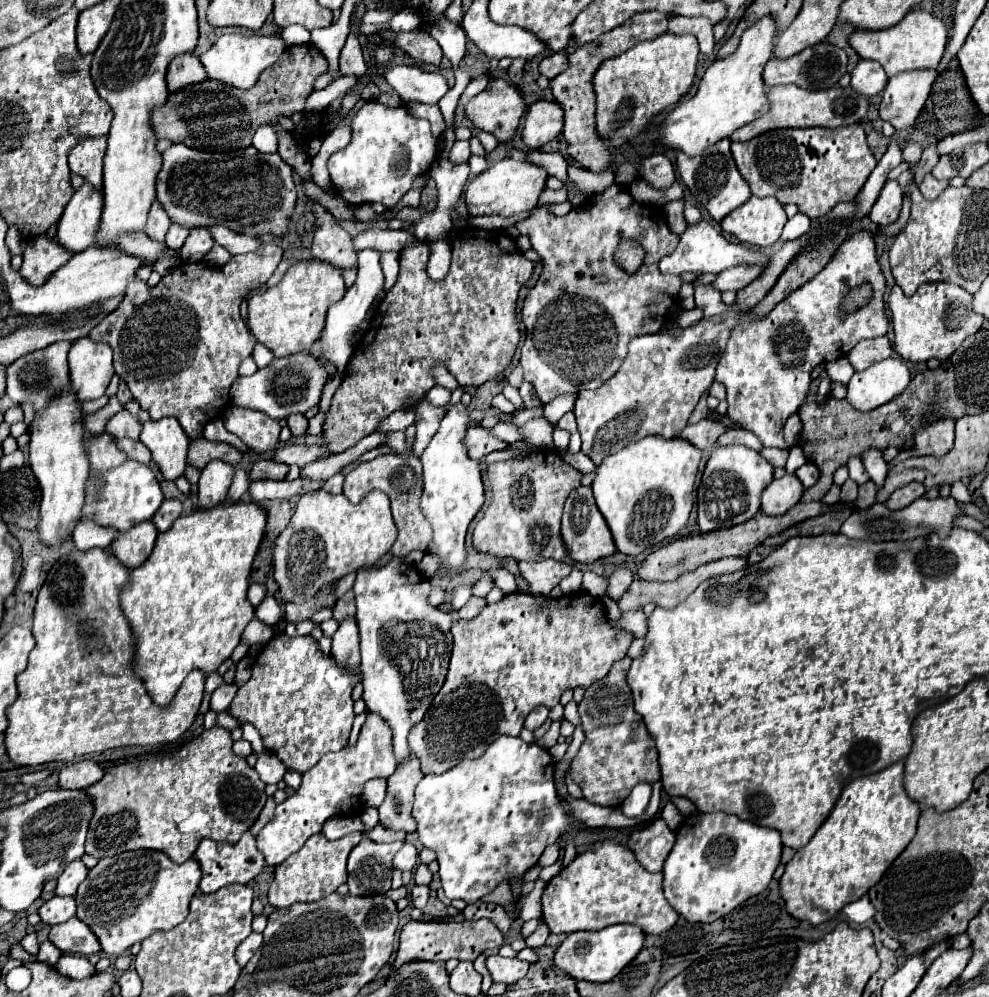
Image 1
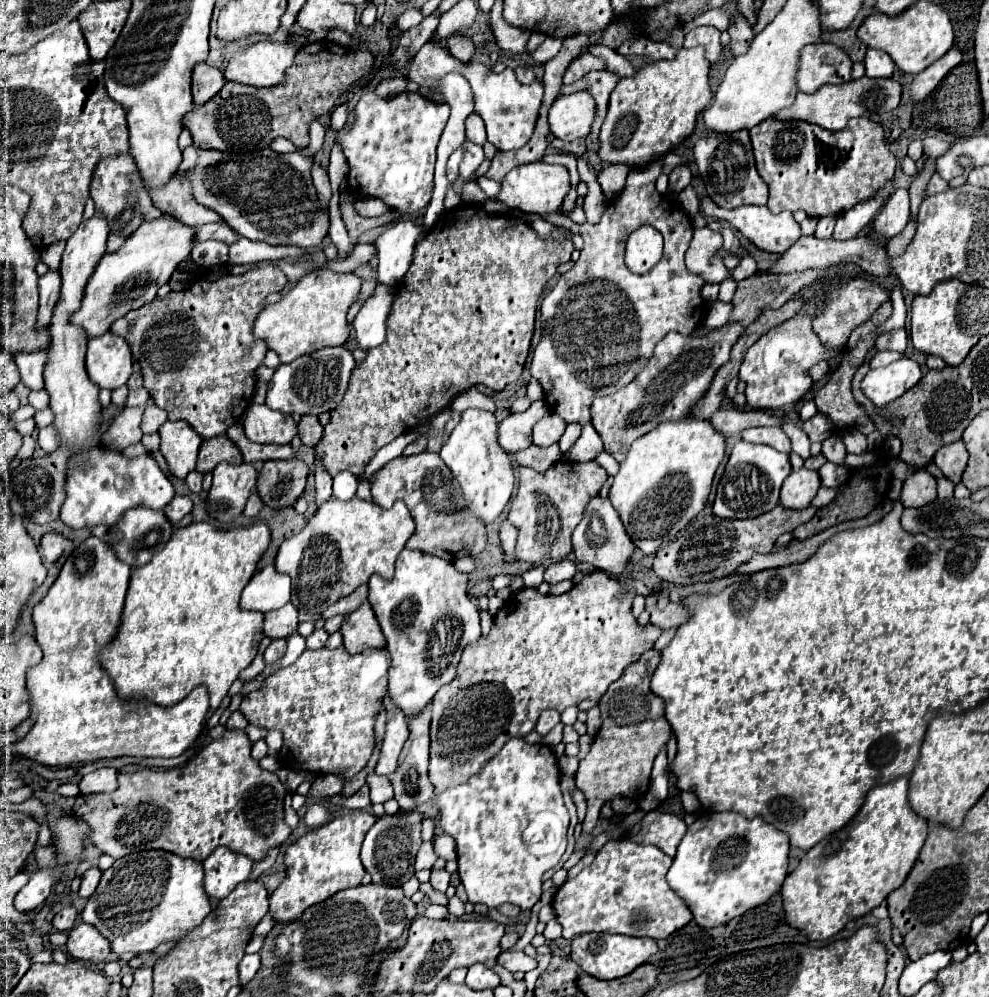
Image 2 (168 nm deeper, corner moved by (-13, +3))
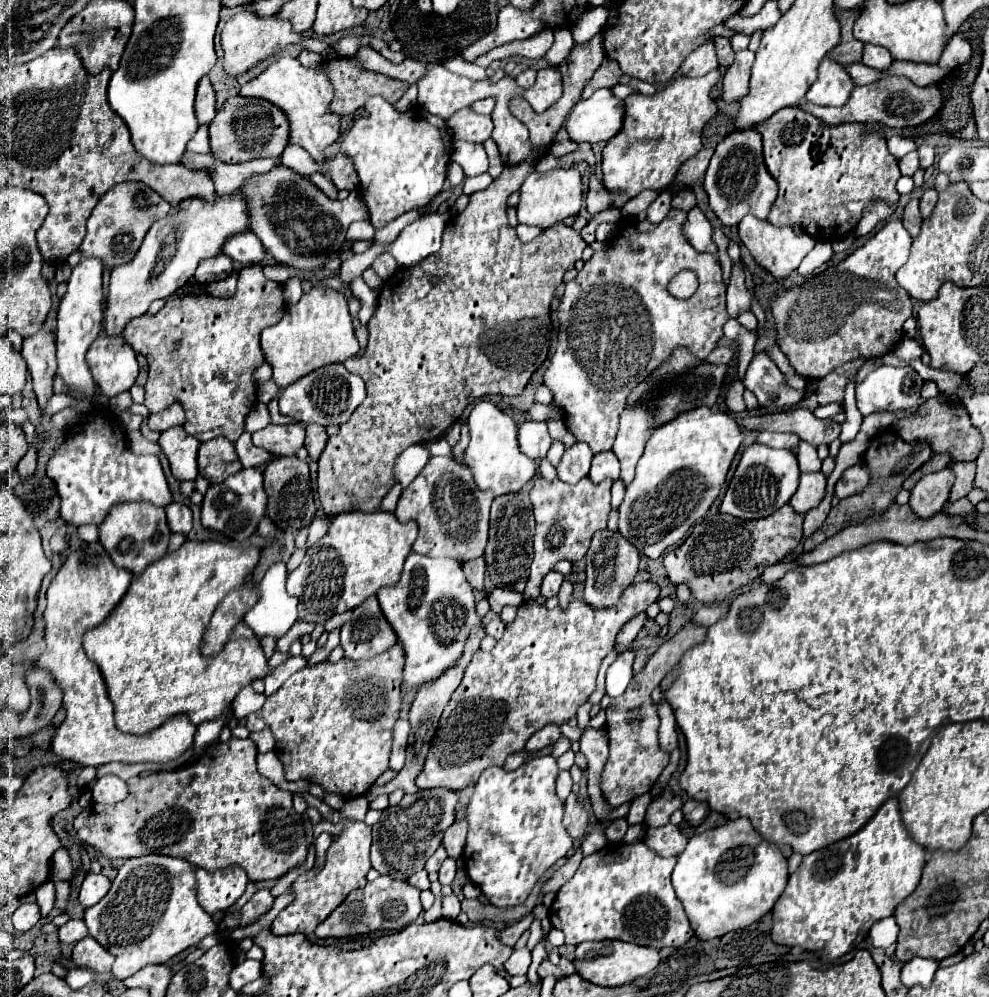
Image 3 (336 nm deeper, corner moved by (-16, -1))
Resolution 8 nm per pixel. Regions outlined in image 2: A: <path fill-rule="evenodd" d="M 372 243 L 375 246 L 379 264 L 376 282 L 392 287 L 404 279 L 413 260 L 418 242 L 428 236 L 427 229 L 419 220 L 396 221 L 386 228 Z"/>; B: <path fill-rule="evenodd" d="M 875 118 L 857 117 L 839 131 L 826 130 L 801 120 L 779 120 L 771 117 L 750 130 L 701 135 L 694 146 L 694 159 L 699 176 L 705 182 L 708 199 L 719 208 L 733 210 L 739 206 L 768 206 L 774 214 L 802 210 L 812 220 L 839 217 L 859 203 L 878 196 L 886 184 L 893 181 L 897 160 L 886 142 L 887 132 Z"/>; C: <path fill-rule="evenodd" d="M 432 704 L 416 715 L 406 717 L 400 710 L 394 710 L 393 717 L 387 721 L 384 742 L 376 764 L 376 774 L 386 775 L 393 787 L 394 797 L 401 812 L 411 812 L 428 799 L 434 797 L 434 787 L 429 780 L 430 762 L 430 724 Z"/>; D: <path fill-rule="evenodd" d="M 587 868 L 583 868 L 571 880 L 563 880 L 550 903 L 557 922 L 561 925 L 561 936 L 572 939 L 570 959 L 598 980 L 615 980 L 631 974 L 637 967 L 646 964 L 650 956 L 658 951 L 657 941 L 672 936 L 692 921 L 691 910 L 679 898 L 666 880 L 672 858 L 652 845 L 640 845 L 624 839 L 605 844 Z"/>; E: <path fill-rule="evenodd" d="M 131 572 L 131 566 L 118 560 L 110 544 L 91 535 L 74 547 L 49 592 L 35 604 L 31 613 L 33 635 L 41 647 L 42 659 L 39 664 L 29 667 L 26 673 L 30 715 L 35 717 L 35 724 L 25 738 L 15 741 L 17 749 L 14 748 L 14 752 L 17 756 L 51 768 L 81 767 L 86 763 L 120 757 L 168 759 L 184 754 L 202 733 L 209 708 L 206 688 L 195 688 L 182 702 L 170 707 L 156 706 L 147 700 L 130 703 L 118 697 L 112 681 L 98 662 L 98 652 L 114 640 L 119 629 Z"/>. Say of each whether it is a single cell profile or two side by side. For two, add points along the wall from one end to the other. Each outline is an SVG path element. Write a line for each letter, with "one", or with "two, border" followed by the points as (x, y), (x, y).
A: one
B: two, border (750, 130), (749, 139), (755, 167), (768, 188), (766, 205)
C: two, border (406, 717), (407, 737), (400, 749), (396, 767), (386, 775)
D: two, border (572, 939), (581, 933), (601, 931), (641, 937), (646, 936), (656, 941)
E: one

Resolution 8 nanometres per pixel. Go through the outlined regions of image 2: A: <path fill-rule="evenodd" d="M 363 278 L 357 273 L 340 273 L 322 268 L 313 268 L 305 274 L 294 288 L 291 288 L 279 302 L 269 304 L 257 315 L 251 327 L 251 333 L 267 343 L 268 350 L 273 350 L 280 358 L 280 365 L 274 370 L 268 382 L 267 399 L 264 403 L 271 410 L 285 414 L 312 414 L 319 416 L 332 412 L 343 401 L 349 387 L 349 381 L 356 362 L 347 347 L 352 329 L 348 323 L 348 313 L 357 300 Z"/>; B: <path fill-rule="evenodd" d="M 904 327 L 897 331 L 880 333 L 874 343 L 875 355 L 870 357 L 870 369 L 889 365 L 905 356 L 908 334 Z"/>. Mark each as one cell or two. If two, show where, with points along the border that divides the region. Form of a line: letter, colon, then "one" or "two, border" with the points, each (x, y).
A: two, border (346, 346), (322, 347), (280, 365)
B: two, border (875, 351), (896, 350), (904, 353)

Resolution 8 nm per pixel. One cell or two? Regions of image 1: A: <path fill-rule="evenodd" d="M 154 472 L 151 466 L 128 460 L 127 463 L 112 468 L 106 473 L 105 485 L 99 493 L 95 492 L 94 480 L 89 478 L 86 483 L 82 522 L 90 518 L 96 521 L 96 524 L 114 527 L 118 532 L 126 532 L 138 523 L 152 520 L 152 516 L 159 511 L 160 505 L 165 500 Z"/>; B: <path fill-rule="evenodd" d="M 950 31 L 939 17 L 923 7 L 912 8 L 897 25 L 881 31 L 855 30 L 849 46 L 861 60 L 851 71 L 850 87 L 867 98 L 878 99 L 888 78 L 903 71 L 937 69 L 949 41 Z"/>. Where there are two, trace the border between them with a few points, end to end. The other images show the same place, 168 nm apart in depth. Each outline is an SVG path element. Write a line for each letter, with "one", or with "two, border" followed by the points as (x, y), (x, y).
A: one
B: two, border (861, 59), (876, 61), (888, 77)

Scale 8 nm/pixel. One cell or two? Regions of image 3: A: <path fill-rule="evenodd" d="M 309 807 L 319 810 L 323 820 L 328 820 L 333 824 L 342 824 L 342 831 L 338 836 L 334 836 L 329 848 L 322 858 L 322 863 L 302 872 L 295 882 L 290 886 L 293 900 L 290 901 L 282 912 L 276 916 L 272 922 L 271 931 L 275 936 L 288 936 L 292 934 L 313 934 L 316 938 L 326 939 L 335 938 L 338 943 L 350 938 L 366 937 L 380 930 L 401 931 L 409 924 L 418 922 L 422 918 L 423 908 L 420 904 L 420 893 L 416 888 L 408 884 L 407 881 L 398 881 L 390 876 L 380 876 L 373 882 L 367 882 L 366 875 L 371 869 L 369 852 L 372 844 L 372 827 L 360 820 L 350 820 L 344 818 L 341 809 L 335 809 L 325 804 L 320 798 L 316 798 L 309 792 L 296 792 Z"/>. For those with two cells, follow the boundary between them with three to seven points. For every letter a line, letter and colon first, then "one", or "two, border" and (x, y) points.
A: two, border (367, 883), (362, 887), (354, 889), (318, 924), (313, 933)

